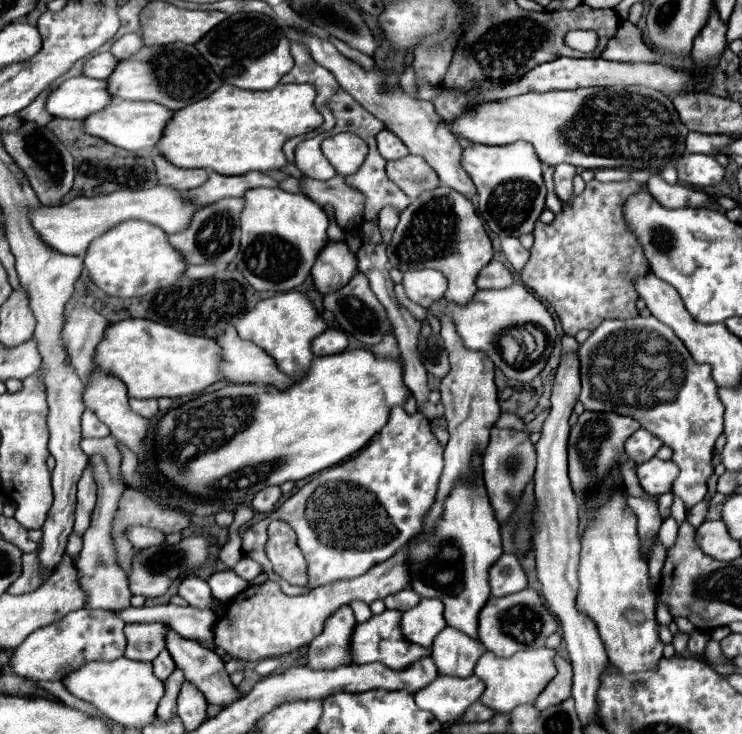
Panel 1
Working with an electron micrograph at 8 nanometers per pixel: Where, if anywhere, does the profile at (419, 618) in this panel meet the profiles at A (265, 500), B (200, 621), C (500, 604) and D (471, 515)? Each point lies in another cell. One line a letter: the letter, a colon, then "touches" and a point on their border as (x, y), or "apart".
A: apart
B: apart
C: apart
D: touches (441, 603)

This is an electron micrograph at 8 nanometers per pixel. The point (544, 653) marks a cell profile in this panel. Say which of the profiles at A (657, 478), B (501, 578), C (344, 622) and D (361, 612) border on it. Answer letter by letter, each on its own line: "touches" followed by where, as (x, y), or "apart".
A: apart
B: apart
C: apart
D: apart

